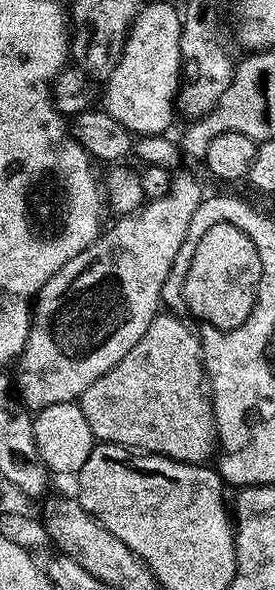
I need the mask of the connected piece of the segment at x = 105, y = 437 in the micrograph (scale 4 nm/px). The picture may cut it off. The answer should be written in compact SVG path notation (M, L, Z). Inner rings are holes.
M158 314L153 318L146 334L142 334L142 338L138 338L134 350L130 350L130 354L126 354L126 358L122 358L122 362L118 362L110 370L106 370L106 374L102 374L102 378L98 378L98 382L94 382L94 386L86 386L86 390L81 394L78 403L82 414L86 414L86 422L90 422L90 430L97 441L106 444L123 444L125 448L152 452L155 456L168 456L171 460L177 460L183 464L204 464L211 461L208 460L211 456L213 459L214 449L218 444L216 419L212 413L210 389L206 383L206 373L204 371L204 350L195 327L191 328L186 321L179 320L176 316L164 315Z

